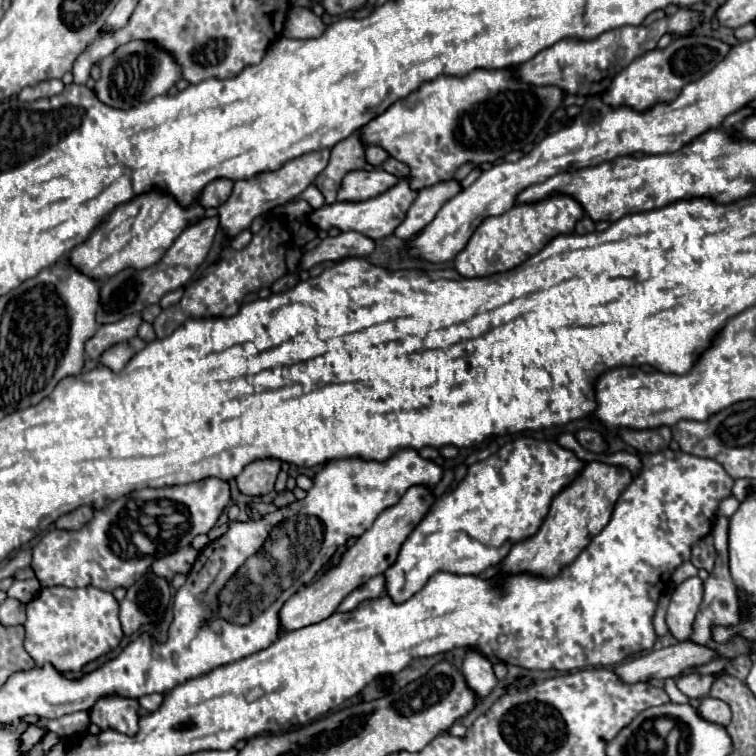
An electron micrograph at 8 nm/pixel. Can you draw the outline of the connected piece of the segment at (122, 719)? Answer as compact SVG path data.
M118 696L100 698L90 710L90 722L102 730L114 728L132 736L138 732L138 708L138 700Z

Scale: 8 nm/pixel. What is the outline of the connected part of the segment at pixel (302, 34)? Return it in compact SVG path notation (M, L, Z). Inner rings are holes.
M292 6L288 12L288 20L284 20L282 34L286 38L316 38L324 30L326 30L326 24L312 10Z

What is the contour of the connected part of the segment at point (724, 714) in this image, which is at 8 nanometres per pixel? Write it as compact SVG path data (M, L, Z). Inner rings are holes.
M706 696L702 700L700 714L702 714L702 718L706 718L710 722L716 722L716 724L722 724L722 726L726 726L732 718L732 712L730 712L728 704L724 700L716 700L712 696Z

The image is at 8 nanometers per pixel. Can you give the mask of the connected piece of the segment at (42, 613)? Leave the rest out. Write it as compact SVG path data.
M94 586L44 588L26 606L26 652L36 660L36 666L44 662L54 664L58 672L78 672L90 660L114 650L122 640L122 628L118 620L118 602L112 592L104 592Z

